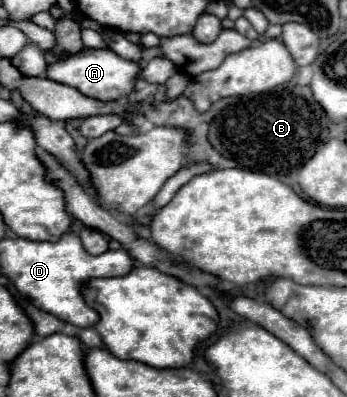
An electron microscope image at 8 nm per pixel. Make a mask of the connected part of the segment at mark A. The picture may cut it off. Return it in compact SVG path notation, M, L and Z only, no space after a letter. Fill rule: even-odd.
M84 48L80 54L66 56L58 60L56 64L48 66L46 76L60 82L68 84L76 90L80 90L84 96L102 100L102 102L112 102L118 98L126 98L134 90L134 82L140 74L140 64L138 62L128 62L124 58L118 58L110 48L100 48L100 50L90 50Z

